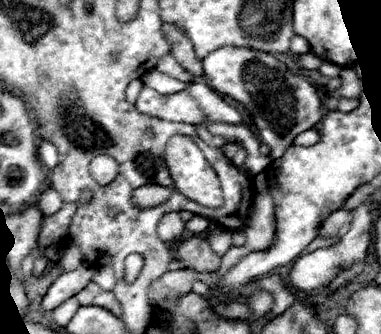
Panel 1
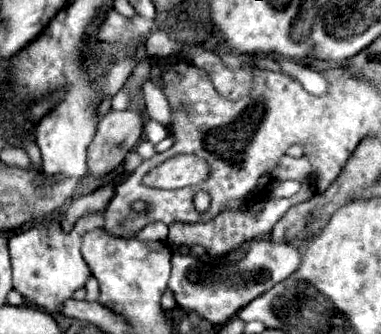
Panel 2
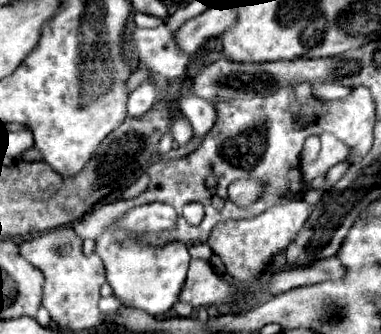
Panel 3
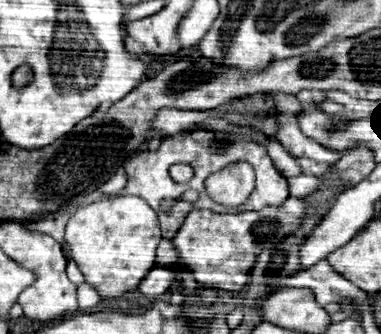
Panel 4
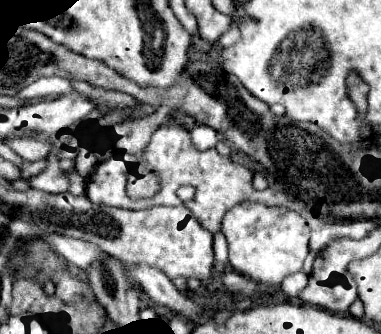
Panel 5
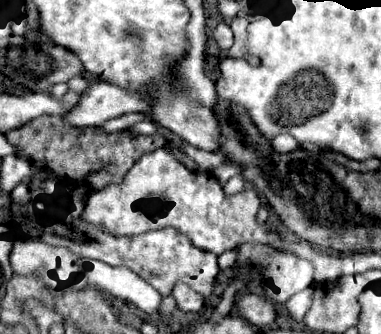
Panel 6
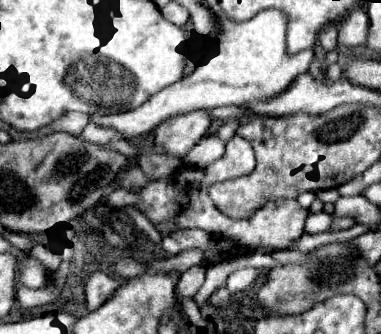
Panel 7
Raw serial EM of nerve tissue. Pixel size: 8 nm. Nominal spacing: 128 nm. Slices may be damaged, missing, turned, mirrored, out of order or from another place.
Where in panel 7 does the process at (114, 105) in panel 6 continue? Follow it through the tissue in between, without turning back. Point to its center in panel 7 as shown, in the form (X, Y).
(248, 63)

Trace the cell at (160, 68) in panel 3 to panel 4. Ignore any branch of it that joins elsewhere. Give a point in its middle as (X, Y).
(158, 35)

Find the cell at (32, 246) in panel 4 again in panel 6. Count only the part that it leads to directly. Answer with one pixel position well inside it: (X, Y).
(334, 309)

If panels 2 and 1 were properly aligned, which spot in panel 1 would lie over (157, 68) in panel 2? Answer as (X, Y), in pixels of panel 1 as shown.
(112, 248)

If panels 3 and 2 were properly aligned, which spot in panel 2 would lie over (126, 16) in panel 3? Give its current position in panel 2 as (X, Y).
(117, 9)

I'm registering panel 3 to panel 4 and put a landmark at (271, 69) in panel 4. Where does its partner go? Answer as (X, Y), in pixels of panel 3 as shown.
(292, 73)

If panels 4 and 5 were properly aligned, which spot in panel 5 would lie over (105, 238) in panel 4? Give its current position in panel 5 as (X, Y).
(271, 235)

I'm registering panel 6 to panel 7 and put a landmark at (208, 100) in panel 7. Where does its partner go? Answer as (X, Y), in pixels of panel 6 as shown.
(187, 112)

